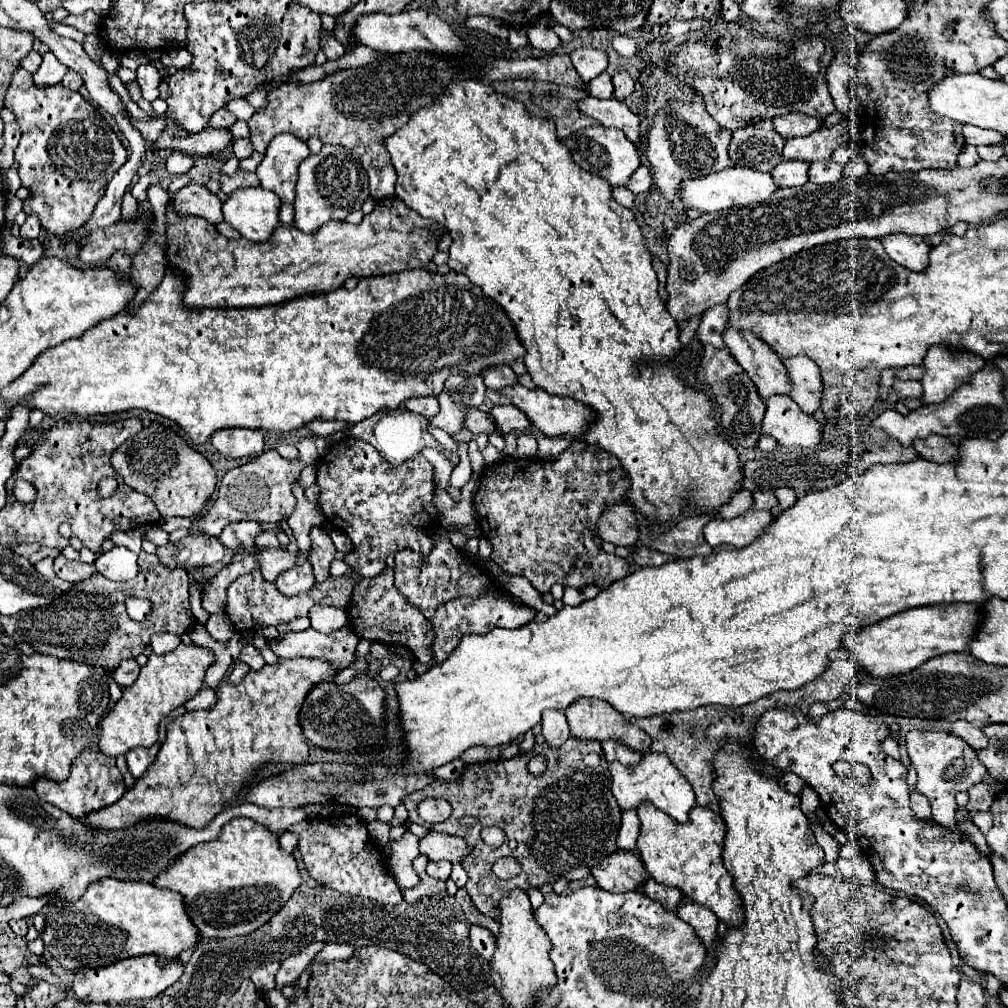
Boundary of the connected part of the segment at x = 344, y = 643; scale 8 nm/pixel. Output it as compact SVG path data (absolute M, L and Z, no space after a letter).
M350 624L332 634L320 634L314 628L306 628L302 632L280 634L278 640L272 638L266 640L266 644L278 658L324 658L332 668L344 670L356 658L358 634Z

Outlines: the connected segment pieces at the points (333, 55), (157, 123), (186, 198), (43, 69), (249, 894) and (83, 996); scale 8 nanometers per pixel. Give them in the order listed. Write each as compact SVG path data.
M322 32L322 52L326 54L328 60L338 60L346 50L340 48L340 44L336 42L336 38L332 38L332 34L324 34Z
M158 116L156 120L150 120L150 122L138 122L138 120L134 120L134 126L142 132L142 136L146 140L156 140L156 136L166 128L166 122L164 122L162 116Z
M188 184L182 190L178 190L176 194L170 194L170 200L176 206L176 210L180 210L180 214L202 216L202 218L210 220L212 224L224 222L222 200L216 194L212 194L206 186Z
M46 52L42 58L44 58L44 60L42 60L40 70L34 74L34 84L36 84L38 88L60 82L60 80L64 78L64 74L68 72L66 68L62 68L60 60L58 60L52 52Z
M242 816L224 824L216 840L188 850L154 884L184 896L186 910L202 936L246 936L268 922L290 900L300 882L298 862L294 854L282 850L278 834Z
M136 956L128 960L120 960L112 966L104 968L84 968L74 972L72 990L80 1002L118 1002L128 1004L132 1000L146 1000L162 994L168 986L172 986L182 976L182 964L178 960L160 964L156 956Z

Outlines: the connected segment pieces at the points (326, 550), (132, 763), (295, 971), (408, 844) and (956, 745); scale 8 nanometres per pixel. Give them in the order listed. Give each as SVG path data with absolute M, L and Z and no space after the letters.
M312 528L310 532L310 538L312 538L312 554L310 554L310 564L314 568L314 576L318 582L326 580L330 576L330 564L334 560L334 554L336 554L336 546L332 542L332 538L318 530L318 528Z
M158 744L150 746L150 748L134 748L134 750L130 750L130 752L126 754L130 774L132 774L134 778L140 778L140 776L146 772L146 768L154 762L156 754L158 754Z
M312 942L308 948L304 948L300 954L288 958L282 962L282 968L276 974L276 988L282 988L288 982L298 980L300 972L312 962L312 958L326 946L326 942Z
M410 830L404 832L400 840L392 844L392 858L388 872L396 880L400 888L412 888L420 884L420 878L416 876L416 870L412 868L412 860L418 856L418 836L414 836Z
M912 730L906 734L906 750L908 750L908 756L912 760L912 766L914 770L918 772L918 784L916 784L916 790L920 794L924 794L930 804L932 804L932 818L940 824L940 826L946 826L946 828L952 828L956 824L956 800L954 796L958 792L968 792L972 786L976 786L978 782L984 780L986 776L986 770L984 766L976 760L976 752L962 740L962 738L956 738L954 734L950 732L928 732L928 730Z

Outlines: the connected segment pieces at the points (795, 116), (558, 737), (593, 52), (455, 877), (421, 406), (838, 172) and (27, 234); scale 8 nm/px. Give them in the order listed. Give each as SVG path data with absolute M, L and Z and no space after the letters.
M790 112L786 116L774 118L772 122L774 122L776 132L780 132L784 140L790 140L790 138L796 138L796 136L808 136L816 128L822 126L820 120L816 120L812 116L806 116L802 112Z
M546 710L542 714L542 736L550 748L558 748L570 738L570 730L568 730L564 712Z
M576 48L574 52L570 52L570 60L574 64L576 74L584 82L584 86L592 78L596 78L598 74L602 74L606 70L606 66L608 66L606 52L596 50L596 48Z
M453 864L450 878L454 881L457 888L464 887L468 881L468 876L461 864Z
M426 396L426 398L410 398L408 402L404 402L404 408L406 410L412 410L416 414L422 414L426 418L432 418L438 414L440 406L438 406L438 400L432 398L432 396Z
M828 160L828 162L812 162L808 170L808 180L814 184L828 184L836 182L842 176L842 166Z
M28 216L20 228L22 240L36 240L38 234L40 234L40 220L36 216Z

